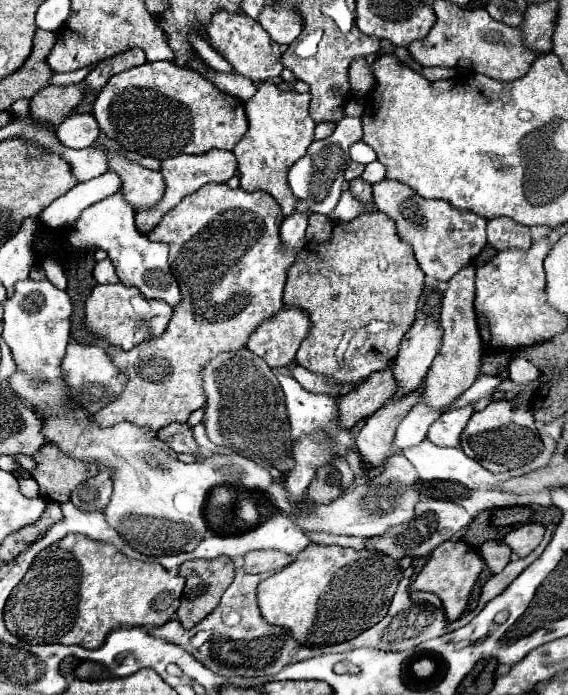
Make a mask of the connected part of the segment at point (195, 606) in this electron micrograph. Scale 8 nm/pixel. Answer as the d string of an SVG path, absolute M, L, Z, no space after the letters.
M221 556L215 560L189 560L189 562L181 564L179 576L183 576L187 582L183 588L181 606L177 608L177 620L183 624L183 628L193 628L199 620L203 620L219 604L221 594L227 590L229 582L235 576L233 560L227 556Z

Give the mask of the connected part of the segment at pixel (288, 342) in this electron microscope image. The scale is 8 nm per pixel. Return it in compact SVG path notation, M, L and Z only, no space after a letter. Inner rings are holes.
M283 306L277 314L263 320L249 336L247 348L263 358L269 368L289 366L297 348L307 338L311 320L299 306Z

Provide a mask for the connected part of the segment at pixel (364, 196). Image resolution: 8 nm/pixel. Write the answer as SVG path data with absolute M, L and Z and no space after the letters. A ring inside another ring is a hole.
M355 178L355 180L351 182L349 192L351 192L359 202L365 202L365 204L371 202L371 184L363 182L361 178Z

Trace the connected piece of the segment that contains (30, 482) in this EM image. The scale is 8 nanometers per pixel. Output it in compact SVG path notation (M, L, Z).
M21 478L19 480L19 490L23 496L27 498L33 498L33 496L39 496L39 486L33 478Z

